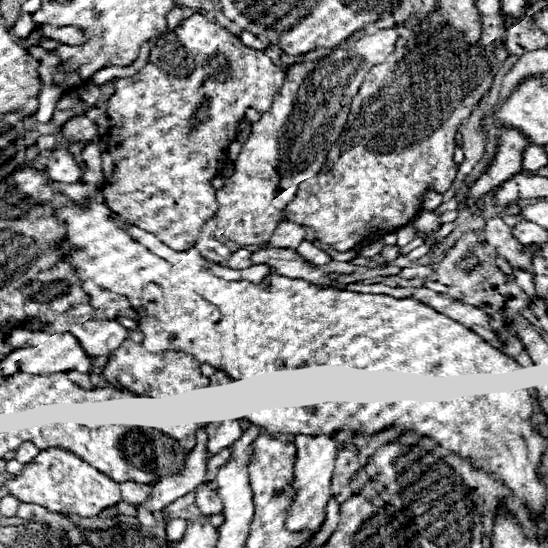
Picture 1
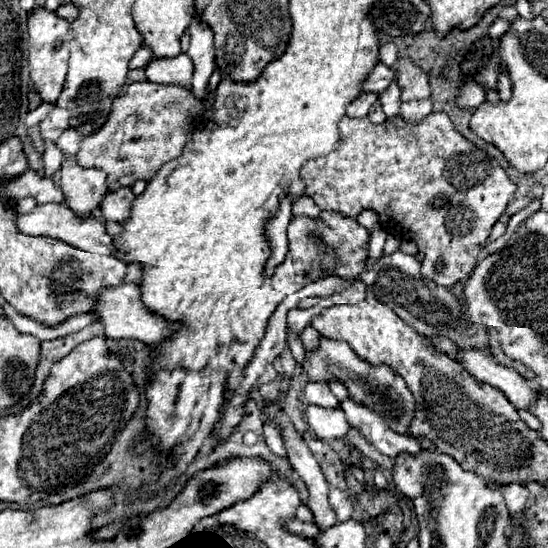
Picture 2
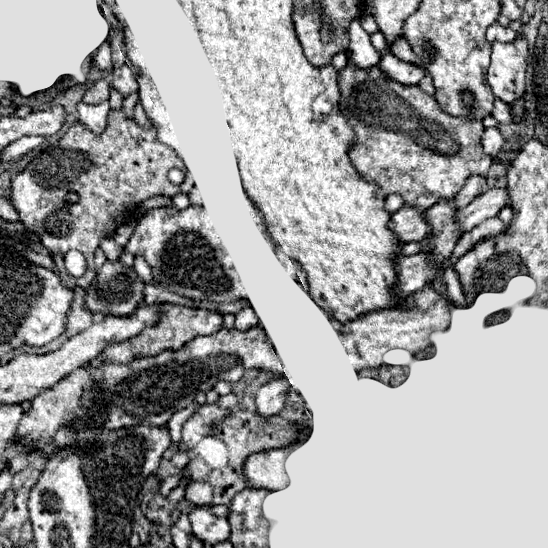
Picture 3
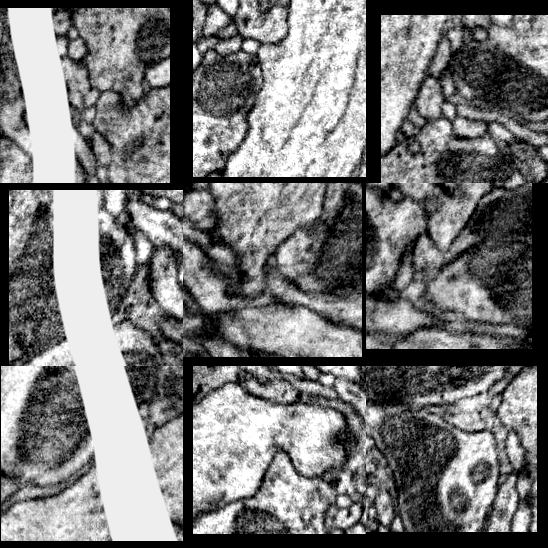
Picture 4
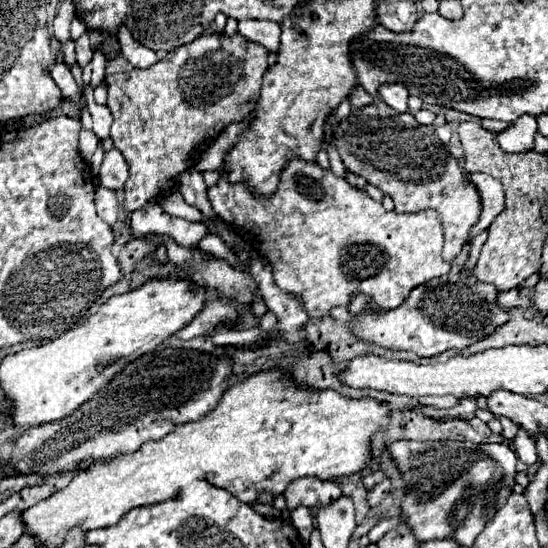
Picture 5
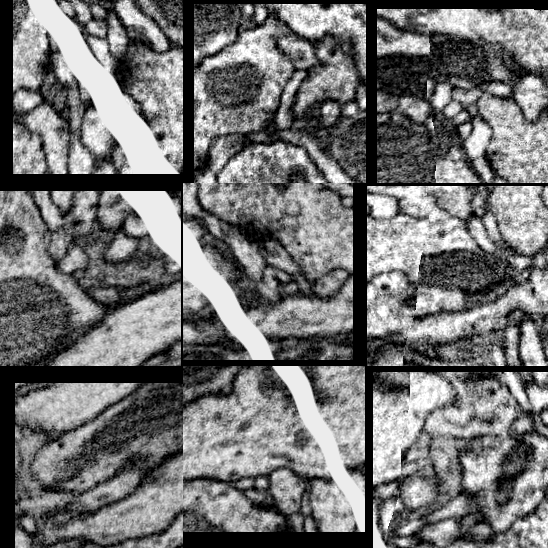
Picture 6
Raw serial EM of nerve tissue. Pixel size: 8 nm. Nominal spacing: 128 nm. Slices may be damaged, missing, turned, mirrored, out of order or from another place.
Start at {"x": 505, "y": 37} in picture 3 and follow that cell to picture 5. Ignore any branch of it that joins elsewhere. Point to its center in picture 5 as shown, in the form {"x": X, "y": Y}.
{"x": 84, "y": 54}

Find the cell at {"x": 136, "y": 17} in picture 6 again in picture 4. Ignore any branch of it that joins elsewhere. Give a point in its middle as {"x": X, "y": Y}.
{"x": 160, "y": 76}

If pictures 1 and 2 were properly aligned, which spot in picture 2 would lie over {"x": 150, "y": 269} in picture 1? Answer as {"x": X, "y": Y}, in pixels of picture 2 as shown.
{"x": 270, "y": 162}

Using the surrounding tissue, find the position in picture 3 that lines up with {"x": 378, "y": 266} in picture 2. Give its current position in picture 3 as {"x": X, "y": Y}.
{"x": 135, "y": 265}

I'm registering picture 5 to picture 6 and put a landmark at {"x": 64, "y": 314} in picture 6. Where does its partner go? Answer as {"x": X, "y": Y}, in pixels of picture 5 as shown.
{"x": 99, "y": 285}

